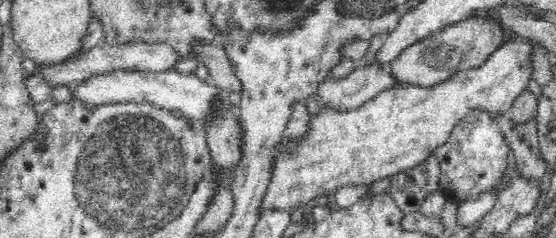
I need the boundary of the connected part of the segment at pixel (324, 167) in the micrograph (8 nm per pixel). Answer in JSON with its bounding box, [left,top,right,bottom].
[258,39,533,216]

